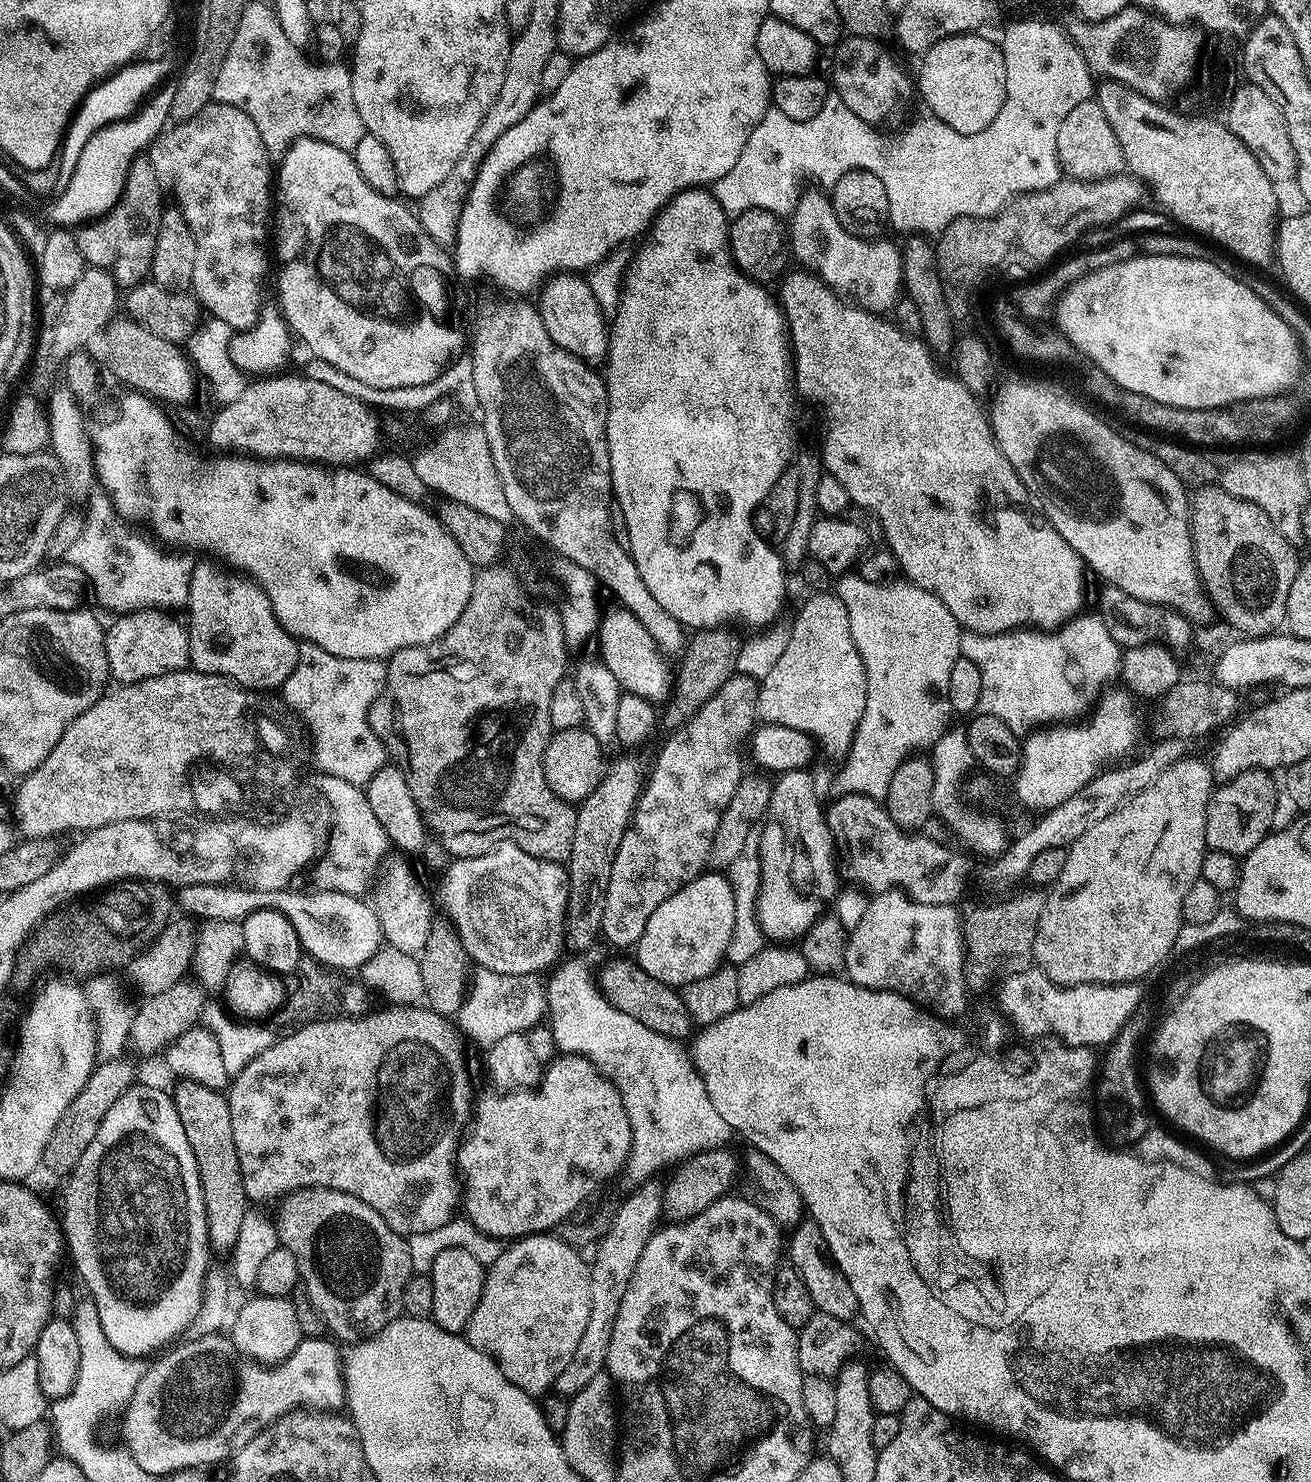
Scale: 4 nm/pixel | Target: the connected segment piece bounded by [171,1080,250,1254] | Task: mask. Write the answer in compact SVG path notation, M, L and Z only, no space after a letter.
M180 1080L176 1092L171 1093L178 1118L182 1118L182 1130L186 1130L186 1142L194 1150L194 1162L198 1166L200 1194L204 1203L207 1247L214 1253L231 1253L238 1242L238 1229L242 1218L250 1210L250 1201L244 1189L244 1179L238 1166L230 1130L230 1106L223 1091L206 1088L189 1080Z

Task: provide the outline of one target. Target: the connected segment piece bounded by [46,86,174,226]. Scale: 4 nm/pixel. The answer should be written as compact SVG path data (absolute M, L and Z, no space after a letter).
M161 87L152 92L147 103L130 117L108 124L93 134L82 150L69 184L58 192L51 201L53 204L46 208L47 223L52 226L80 226L109 212L122 194L134 157L141 155L169 123L173 102L174 87Z

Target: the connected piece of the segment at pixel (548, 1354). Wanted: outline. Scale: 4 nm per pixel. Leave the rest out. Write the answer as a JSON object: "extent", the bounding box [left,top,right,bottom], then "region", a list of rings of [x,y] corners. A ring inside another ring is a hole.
{"extent":[466,1235,590,1398],"region":[[[552,1235],[521,1236],[509,1243],[493,1264],[487,1265],[482,1298],[470,1314],[466,1329],[468,1343],[494,1357],[505,1378],[533,1398],[549,1391],[562,1370],[566,1354],[582,1342],[582,1330],[590,1322],[589,1265],[566,1241]]]}

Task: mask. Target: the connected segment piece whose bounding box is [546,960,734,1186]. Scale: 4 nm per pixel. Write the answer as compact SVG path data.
M568 960L564 965L561 963L559 966L551 969L550 975L552 977L546 980L547 989L547 1011L546 1011L546 1024L552 1029L553 1042L555 1047L561 1053L570 1056L581 1056L592 1065L596 1071L616 1089L616 1095L620 1097L621 1106L624 1107L624 1117L628 1120L628 1130L630 1133L630 1143L626 1153L626 1163L623 1165L622 1172L628 1175L628 1180L632 1186L639 1186L645 1180L651 1180L660 1172L664 1167L675 1166L688 1159L689 1156L696 1156L700 1152L711 1152L713 1148L718 1148L727 1145L728 1139L733 1139L734 1133L730 1126L726 1126L726 1121L722 1118L722 1114L718 1114L718 1110L714 1110L714 1102L710 1102L708 1091L706 1090L701 1078L695 1072L691 1061L684 1055L682 1056L681 1050L676 1046L675 1039L659 1036L654 1030L650 1030L646 1026L642 1026L642 1022L638 1022L638 1018L630 1018L630 1014L622 1014L622 1010L618 1010L614 1006L610 1006L609 1002L603 995L601 995L597 985L594 983L588 974L588 964L584 960Z

